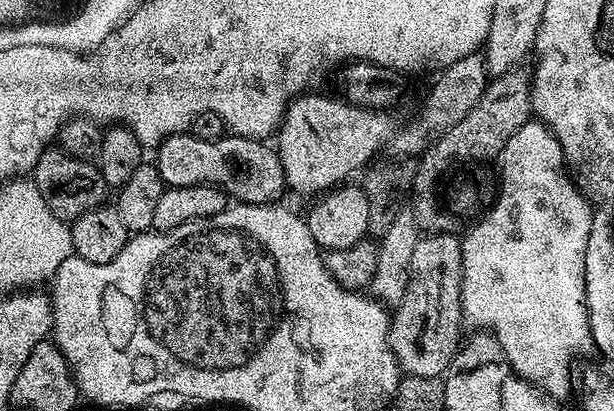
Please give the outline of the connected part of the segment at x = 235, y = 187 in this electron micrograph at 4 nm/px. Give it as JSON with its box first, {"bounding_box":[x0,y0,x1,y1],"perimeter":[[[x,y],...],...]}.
{"bounding_box":[152,133,287,205],"perimeter":[[[173,133],[156,147],[158,153],[152,163],[160,171],[163,186],[192,187],[214,185],[223,189],[227,198],[244,205],[273,205],[281,193],[287,192],[282,164],[277,152],[266,146],[265,140],[256,137],[224,135],[215,141],[196,139],[194,134]]]}

